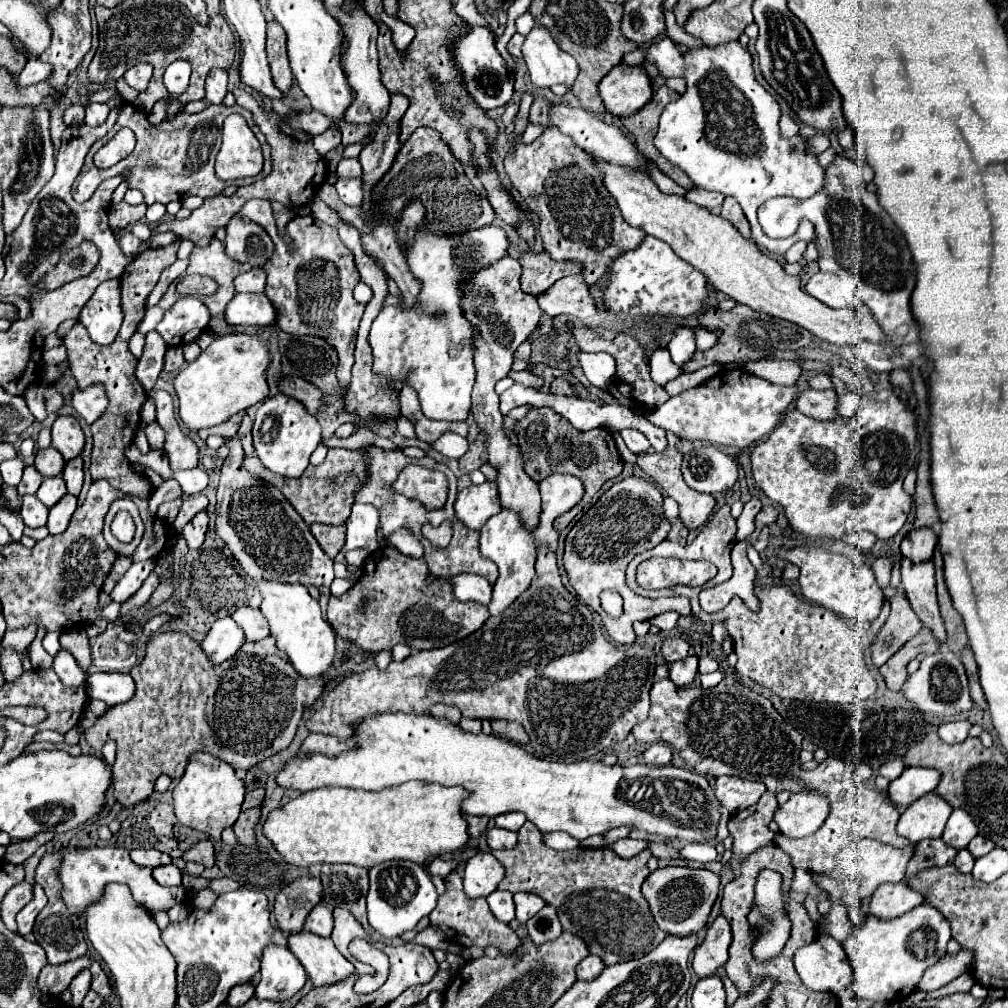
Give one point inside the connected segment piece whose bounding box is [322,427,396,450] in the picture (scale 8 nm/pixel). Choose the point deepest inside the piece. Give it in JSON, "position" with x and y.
{"position":[362,436]}

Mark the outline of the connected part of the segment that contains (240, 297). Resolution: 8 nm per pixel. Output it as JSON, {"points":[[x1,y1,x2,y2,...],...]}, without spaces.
{"points":[[236,294,224,312,230,326,258,326,266,328,276,322,276,310,266,294]]}

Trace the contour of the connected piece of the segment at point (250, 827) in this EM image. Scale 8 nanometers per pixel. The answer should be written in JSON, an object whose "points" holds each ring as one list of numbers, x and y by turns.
{"points":[[260,806,242,812,240,818,236,820,234,832,236,832,236,836,238,836,238,840,240,840,242,844,252,846,252,844,256,842,256,840,254,840,254,826,258,824,258,818,260,818]]}

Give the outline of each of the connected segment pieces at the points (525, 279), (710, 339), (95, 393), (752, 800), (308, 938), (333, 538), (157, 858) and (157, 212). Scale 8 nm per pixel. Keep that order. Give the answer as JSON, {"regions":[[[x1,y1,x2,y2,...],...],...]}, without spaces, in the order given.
{"regions":[[[522,250,520,252,520,264,522,264,522,290,538,296,546,292,556,280,580,274,582,264,578,260,552,260,546,250]],[[696,328,696,346,698,350,708,350,716,344,716,336,704,328]],[[96,384,96,386,88,386,86,390,76,390,72,398,72,406,88,424,94,424,104,414,104,408,108,406,108,398,104,396,104,388]],[[720,776,716,780,716,796,718,802,730,812,742,812,744,808,750,808,758,802,758,798,764,794,766,786,750,780,742,780,738,776]],[[300,930,288,936,288,948,306,968,306,974,314,986,336,984,354,972,354,966,338,952,332,938,322,938]],[[312,524,310,526,314,538,318,540,320,548,328,556,336,556,342,546,344,546,344,536,346,536,346,526,328,526,328,524]],[[132,850,130,858,138,864,138,866,148,866,148,868,156,868,156,866,164,866,170,864,172,858,160,850]],[[154,204,154,206,150,206,148,212,146,212,146,220,148,220,150,224,156,224,156,222,160,222,160,220,164,218,164,214,166,214,166,206]]]}

